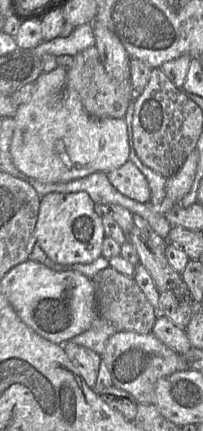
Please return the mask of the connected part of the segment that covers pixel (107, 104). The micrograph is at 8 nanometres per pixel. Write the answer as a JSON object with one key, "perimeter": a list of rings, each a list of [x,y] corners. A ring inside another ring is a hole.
{"perimeter":[[[96,45],[74,56],[72,65],[67,69],[67,85],[78,93],[88,115],[96,119],[124,118],[133,97],[131,76],[128,81],[113,78],[101,61]]]}

